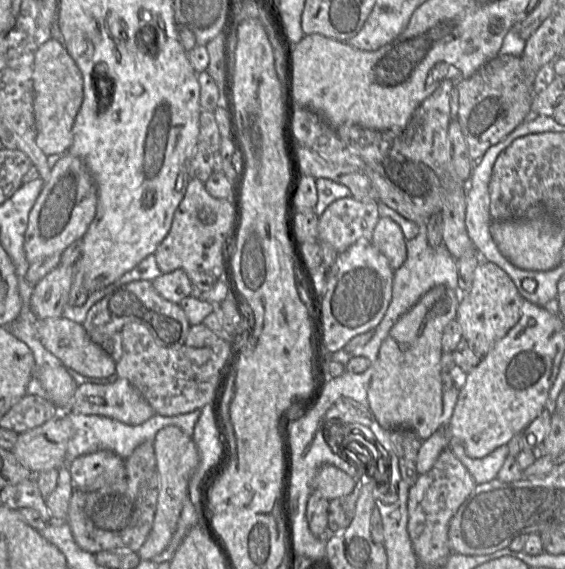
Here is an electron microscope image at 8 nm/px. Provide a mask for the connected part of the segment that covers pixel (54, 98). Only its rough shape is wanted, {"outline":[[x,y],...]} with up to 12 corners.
{"outline":[[51,38],[35,54],[36,143],[46,156],[73,143],[82,74]]}

